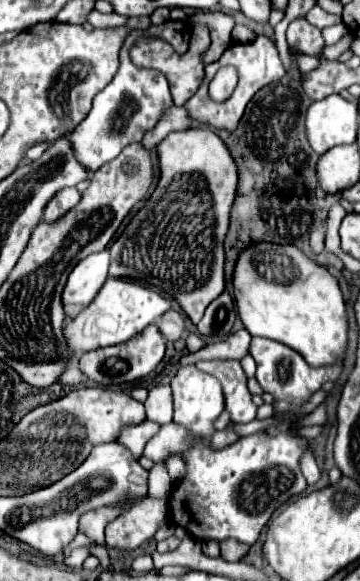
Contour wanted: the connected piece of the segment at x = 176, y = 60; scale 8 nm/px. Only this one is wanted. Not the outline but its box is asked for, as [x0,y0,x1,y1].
[129,24,211,105]

